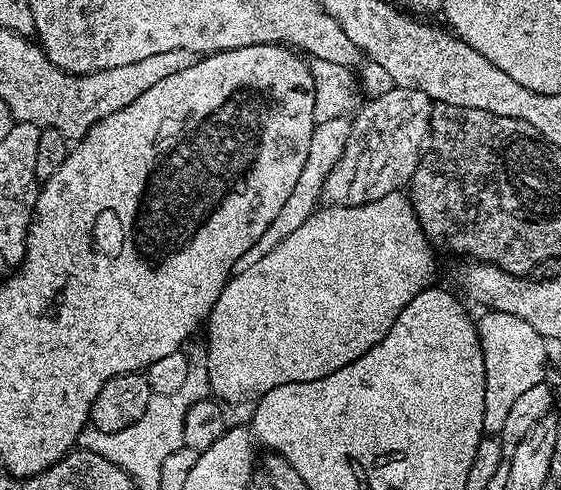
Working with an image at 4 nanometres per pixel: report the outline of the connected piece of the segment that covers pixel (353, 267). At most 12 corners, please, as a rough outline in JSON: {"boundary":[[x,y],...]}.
{"boundary":[[396,192],[322,205],[207,319],[222,403],[363,356],[431,246]]}

